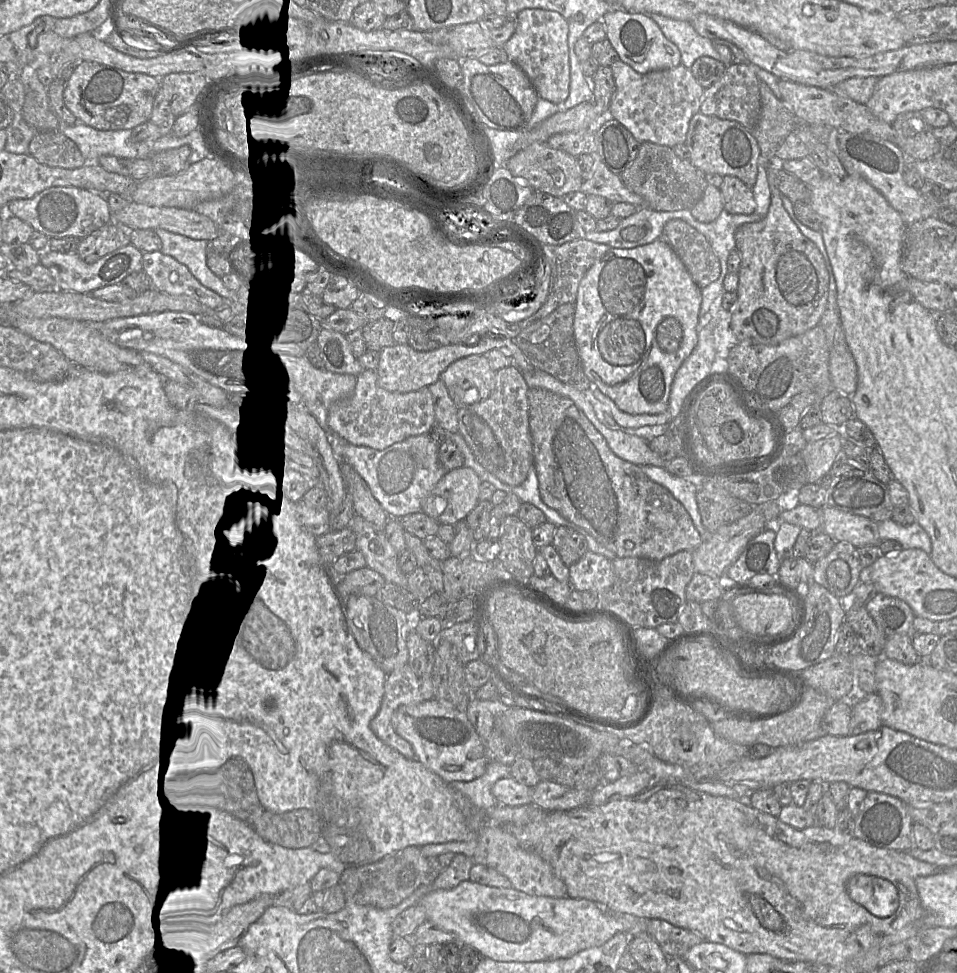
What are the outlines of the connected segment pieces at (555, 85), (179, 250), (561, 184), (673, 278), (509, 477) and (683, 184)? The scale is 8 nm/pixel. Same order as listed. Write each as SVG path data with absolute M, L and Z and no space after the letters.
M523 9L515 20L515 32L503 46L508 60L527 75L539 97L561 105L570 92L568 21L558 12L543 9Z
M164 229L154 230L162 241L161 252L185 265L192 275L205 287L239 305L237 293L228 289L222 279L207 266L207 248L209 241L195 240Z
M534 142L518 151L504 164L510 173L528 184L534 191L541 191L561 197L568 193L580 191L584 182L577 157L550 147L547 142Z
M660 237L657 240L634 248L611 248L594 262L580 281L575 301L574 340L581 359L582 368L592 385L608 396L623 412L639 414L660 414L668 406L671 385L674 376L686 358L692 353L698 342L697 324L702 301L701 288L691 278L685 266L668 242Z
M511 365L496 372L494 389L487 399L458 409L458 432L476 460L509 486L522 484L534 462L528 390L523 373Z
M641 142L636 158L620 178L629 190L643 198L647 207L655 211L690 210L708 185L705 173L689 159L679 158L669 146L652 142Z

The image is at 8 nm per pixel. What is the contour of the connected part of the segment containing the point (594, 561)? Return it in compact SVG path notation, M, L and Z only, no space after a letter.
M589 550L569 566L569 583L580 592L602 594L613 584L613 577L612 561Z

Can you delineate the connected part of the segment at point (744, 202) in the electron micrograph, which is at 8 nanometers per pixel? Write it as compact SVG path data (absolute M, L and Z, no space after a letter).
M723 176L720 186L724 209L731 214L752 214L756 210L752 188L734 176Z

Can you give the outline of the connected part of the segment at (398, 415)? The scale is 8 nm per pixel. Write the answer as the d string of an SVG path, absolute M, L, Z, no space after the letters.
M365 369L357 376L353 394L333 403L327 418L332 433L353 445L376 450L411 436L429 434L435 422L433 398L428 387L407 393L390 392L377 384L375 370Z

